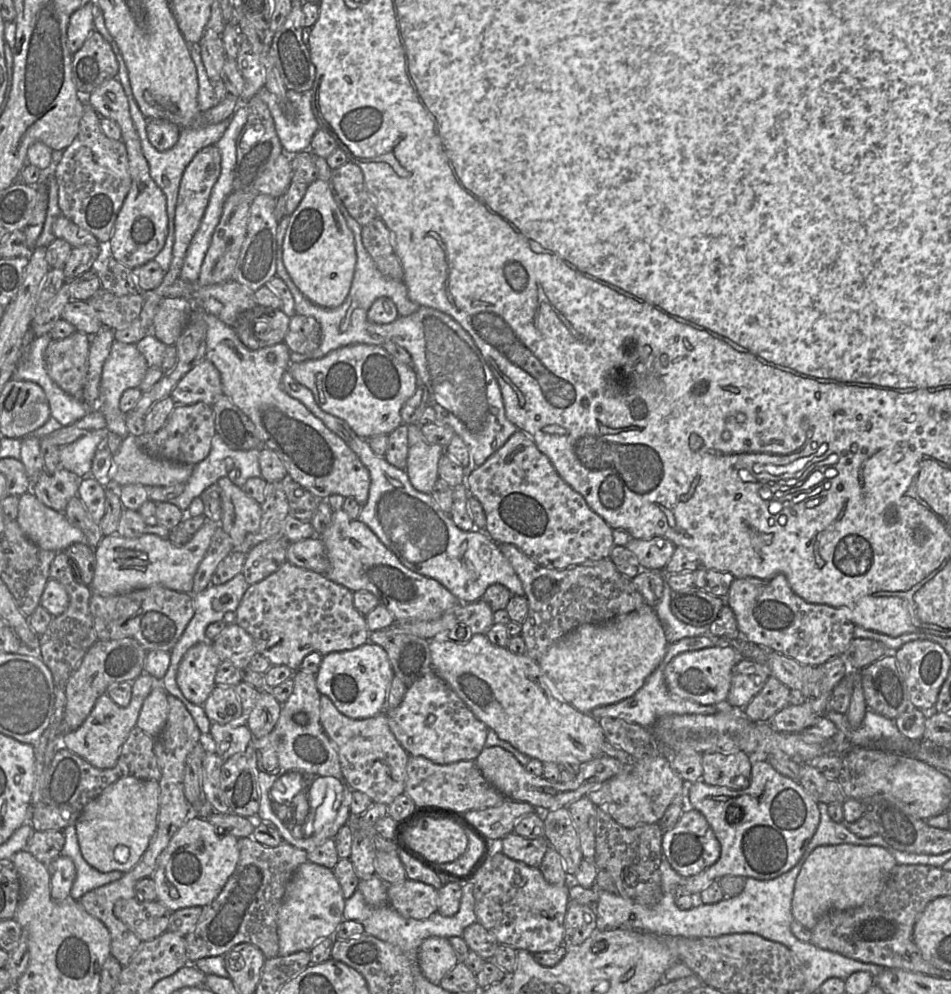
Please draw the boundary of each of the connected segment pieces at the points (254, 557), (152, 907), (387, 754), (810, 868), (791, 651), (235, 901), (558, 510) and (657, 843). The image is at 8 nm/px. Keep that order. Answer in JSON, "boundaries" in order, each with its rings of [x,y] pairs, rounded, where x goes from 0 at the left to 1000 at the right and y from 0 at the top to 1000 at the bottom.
{"boundaries":[[[[291,538],[268,548],[260,557],[254,576],[264,590],[283,580],[302,564],[306,546],[299,538]]],[[[144,903],[123,905],[119,919],[148,948],[161,946],[176,938],[181,921],[166,906],[151,907]]],[[[336,699],[336,726],[355,758],[361,782],[371,796],[381,797],[392,807],[405,810],[426,798],[427,771],[431,760],[412,737],[406,718],[369,723],[358,717],[346,701]]],[[[882,849],[859,852],[849,862],[837,883],[833,904],[835,926],[853,936],[874,915],[906,911],[926,897],[942,870],[941,863],[925,851]]],[[[824,578],[812,582],[774,581],[771,584],[762,607],[773,618],[778,640],[787,645],[818,656],[844,669],[861,670],[884,659],[898,643],[899,628],[884,613],[868,608],[850,607],[832,593]]],[[[265,842],[250,843],[251,866],[231,899],[219,910],[212,912],[211,922],[205,934],[195,942],[196,960],[199,970],[217,963],[236,962],[253,949],[271,953],[280,965],[293,962],[292,918],[301,896],[312,873],[325,866],[323,857],[297,846],[290,852],[281,852]]],[[[543,434],[509,467],[490,474],[493,497],[506,506],[511,518],[509,535],[521,546],[538,547],[567,568],[583,572],[641,561],[645,532],[588,479],[576,460],[551,435]]],[[[628,812],[627,855],[625,868],[629,875],[635,875],[642,881],[649,899],[661,903],[679,912],[687,912],[696,903],[694,869],[696,866],[696,844],[698,836],[692,828],[677,829],[668,833],[657,833],[650,829],[636,815]]]]}

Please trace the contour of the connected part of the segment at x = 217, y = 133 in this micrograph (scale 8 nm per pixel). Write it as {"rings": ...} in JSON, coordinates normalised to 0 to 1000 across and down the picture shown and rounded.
{"rings":[[[100,5],[99,8],[99,30],[103,31],[108,38],[116,44],[118,51],[123,59],[125,70],[123,74],[123,79],[127,84],[131,95],[135,99],[136,103],[136,110],[137,110],[137,116],[139,119],[139,122],[141,124],[142,130],[146,136],[147,144],[149,153],[151,155],[151,158],[154,159],[157,171],[158,171],[158,177],[162,181],[162,183],[165,185],[165,187],[170,191],[175,198],[175,213],[177,218],[177,234],[174,241],[174,245],[169,253],[163,258],[162,263],[164,263],[172,275],[175,276],[178,272],[179,265],[181,262],[181,251],[183,246],[183,233],[184,233],[184,211],[185,211],[185,204],[186,204],[186,198],[188,193],[188,187],[190,183],[190,179],[192,176],[192,173],[195,169],[198,167],[198,165],[201,163],[203,158],[206,156],[206,154],[211,151],[215,148],[226,146],[232,137],[234,136],[236,132],[242,125],[242,119],[227,124],[227,125],[220,125],[220,124],[203,124],[201,127],[190,129],[187,142],[185,145],[176,152],[166,152],[161,148],[161,146],[158,144],[155,132],[154,132],[154,120],[150,117],[150,115],[147,112],[146,107],[144,106],[142,99],[139,94],[138,86],[135,78],[135,71],[131,65],[131,62],[129,60],[129,57],[127,55],[127,52],[120,41],[119,37],[115,33],[115,31],[111,28],[109,17],[107,14],[107,11],[103,6]]]}

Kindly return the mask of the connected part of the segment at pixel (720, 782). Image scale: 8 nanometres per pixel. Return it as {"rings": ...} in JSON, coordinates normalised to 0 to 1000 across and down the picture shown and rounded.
{"rings":[[[782,757],[740,758],[738,785],[751,791],[781,795],[789,790],[791,764]]]}

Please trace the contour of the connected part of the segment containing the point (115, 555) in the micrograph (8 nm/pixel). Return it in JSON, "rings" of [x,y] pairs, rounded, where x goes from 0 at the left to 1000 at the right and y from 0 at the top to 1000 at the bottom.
{"rings":[[[217,523],[201,544],[192,550],[185,550],[177,542],[160,537],[139,542],[122,537],[108,540],[99,553],[100,575],[95,589],[97,597],[122,600],[165,589],[188,597],[201,597],[205,577],[230,530],[230,526]]]}

